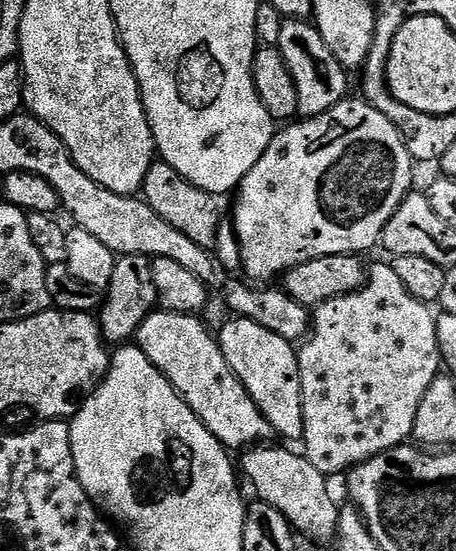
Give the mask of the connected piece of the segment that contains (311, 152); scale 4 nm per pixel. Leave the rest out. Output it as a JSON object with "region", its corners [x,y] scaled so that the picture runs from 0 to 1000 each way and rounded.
{"region":[[[783,180],[748,181],[728,200],[656,216],[629,240],[612,238],[570,294],[522,336],[509,405],[526,439],[531,483],[550,510],[599,510],[599,501],[616,503],[636,486],[704,465],[803,461],[809,450],[827,452],[842,410],[910,339],[912,294],[895,279],[877,236],[800,180]]]}

